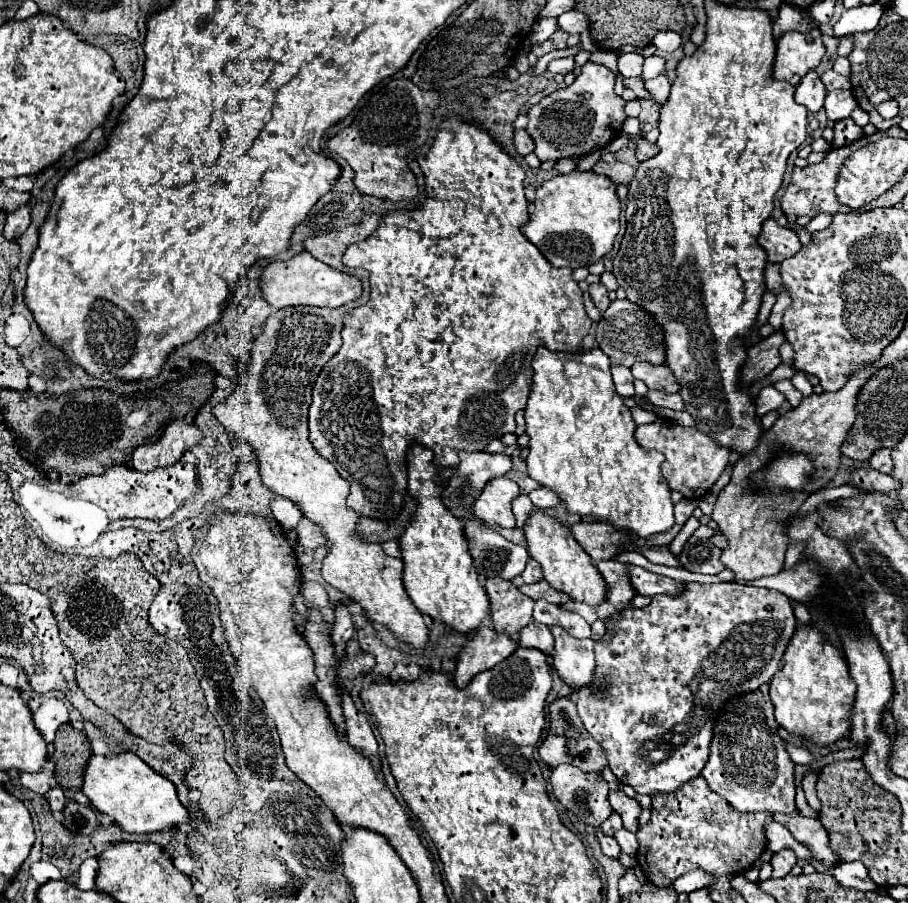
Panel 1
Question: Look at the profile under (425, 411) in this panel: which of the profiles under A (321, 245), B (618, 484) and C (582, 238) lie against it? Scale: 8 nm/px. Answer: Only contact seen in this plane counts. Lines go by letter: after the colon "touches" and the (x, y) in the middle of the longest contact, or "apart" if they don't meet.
A: touches (359, 241)
B: touches (532, 367)
C: touches (537, 247)

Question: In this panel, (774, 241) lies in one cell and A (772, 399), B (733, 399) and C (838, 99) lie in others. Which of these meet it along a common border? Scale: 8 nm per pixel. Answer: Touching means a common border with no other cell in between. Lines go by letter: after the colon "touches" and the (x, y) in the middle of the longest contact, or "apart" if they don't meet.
A: apart
B: touches (758, 242)
C: apart

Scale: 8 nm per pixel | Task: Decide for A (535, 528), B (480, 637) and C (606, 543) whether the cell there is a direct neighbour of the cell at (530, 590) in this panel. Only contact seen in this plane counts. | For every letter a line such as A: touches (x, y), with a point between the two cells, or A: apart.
A: touches (558, 589)
B: apart
C: apart

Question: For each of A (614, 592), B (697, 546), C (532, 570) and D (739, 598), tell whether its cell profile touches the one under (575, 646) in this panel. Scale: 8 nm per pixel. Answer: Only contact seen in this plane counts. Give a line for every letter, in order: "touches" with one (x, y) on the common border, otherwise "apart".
A: apart
B: apart
C: apart
D: touches (596, 676)

